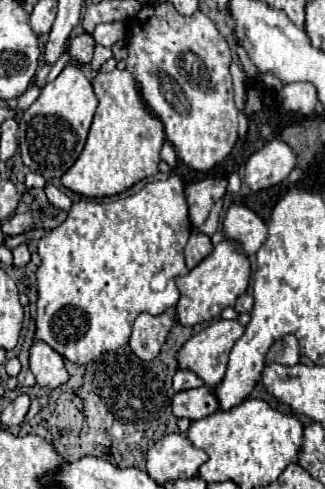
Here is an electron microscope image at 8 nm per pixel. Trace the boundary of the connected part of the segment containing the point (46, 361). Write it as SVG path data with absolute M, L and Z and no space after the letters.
M33 342L29 346L29 368L43 388L57 388L63 382L67 382L69 374L63 364L63 356L57 354L49 344L45 342Z

